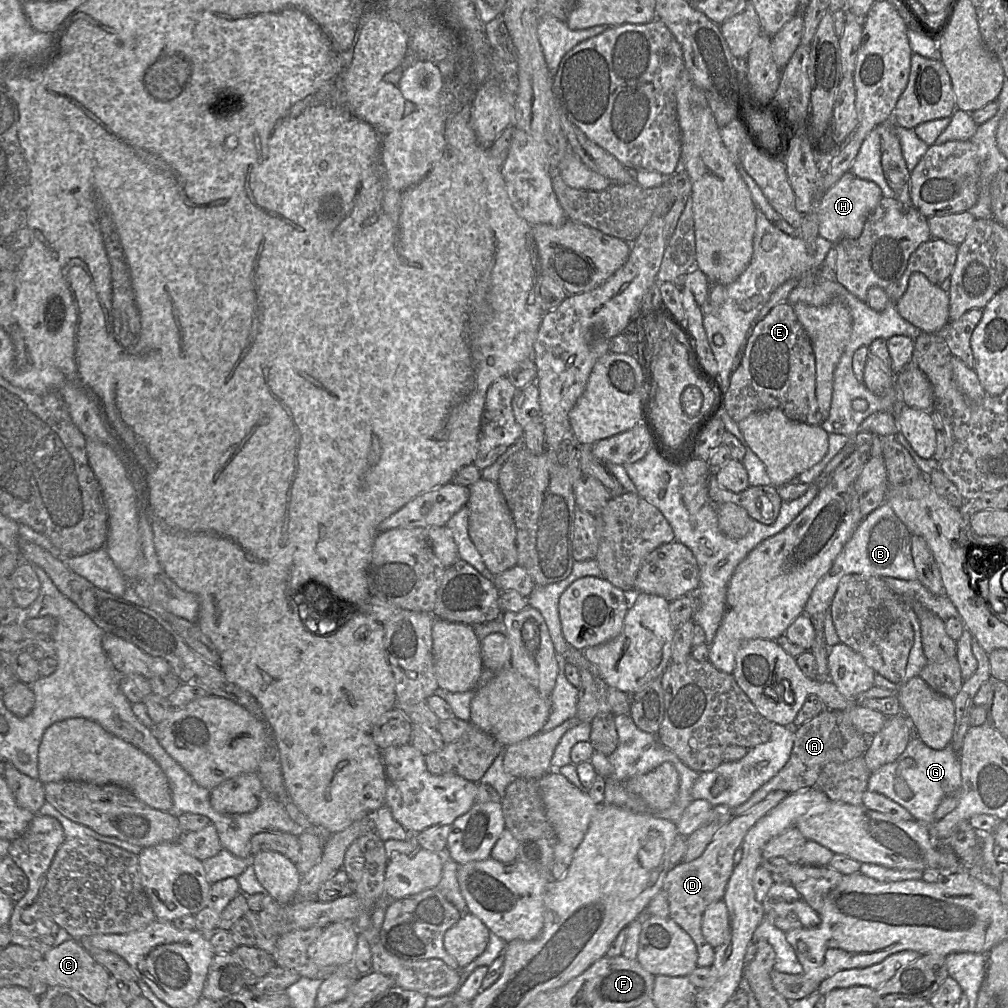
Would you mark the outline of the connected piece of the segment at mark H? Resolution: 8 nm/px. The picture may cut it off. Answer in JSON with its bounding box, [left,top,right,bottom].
[774,44,883,244]

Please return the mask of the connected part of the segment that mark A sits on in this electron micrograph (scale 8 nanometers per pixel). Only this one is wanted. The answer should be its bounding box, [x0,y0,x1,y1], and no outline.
[732,709,871,816]

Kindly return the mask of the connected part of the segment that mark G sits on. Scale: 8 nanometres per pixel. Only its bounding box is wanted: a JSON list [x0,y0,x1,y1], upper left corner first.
[867,735,961,827]

